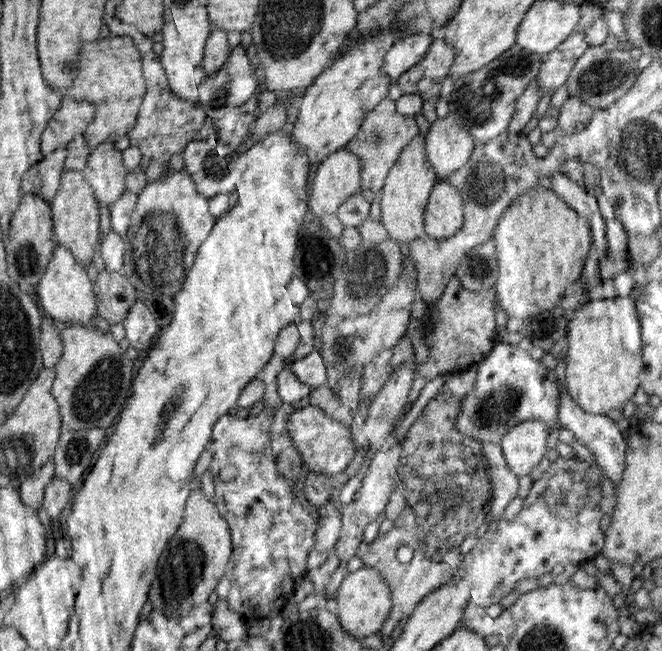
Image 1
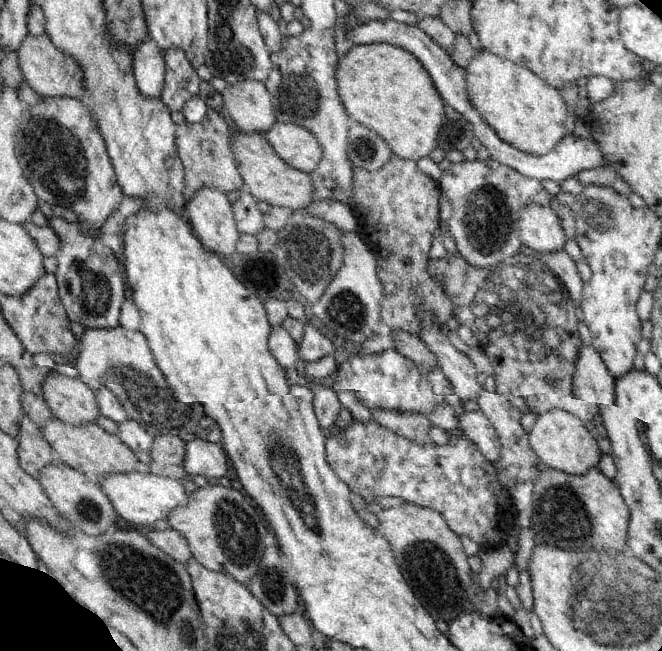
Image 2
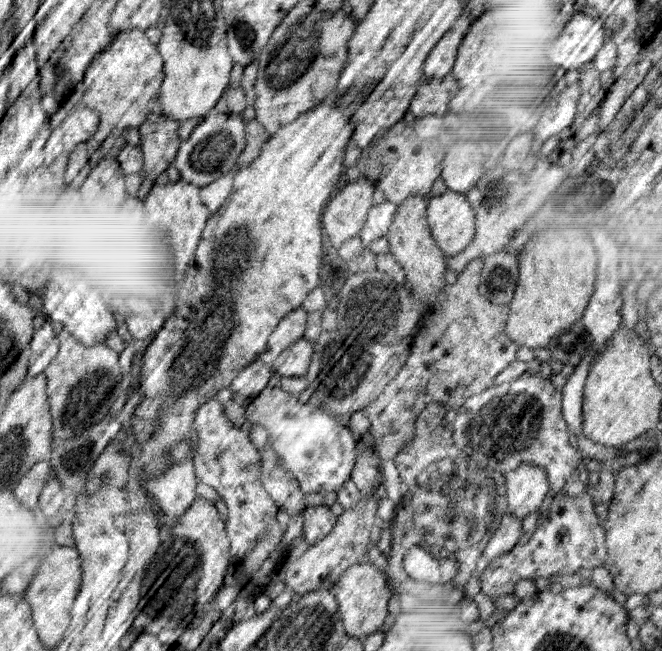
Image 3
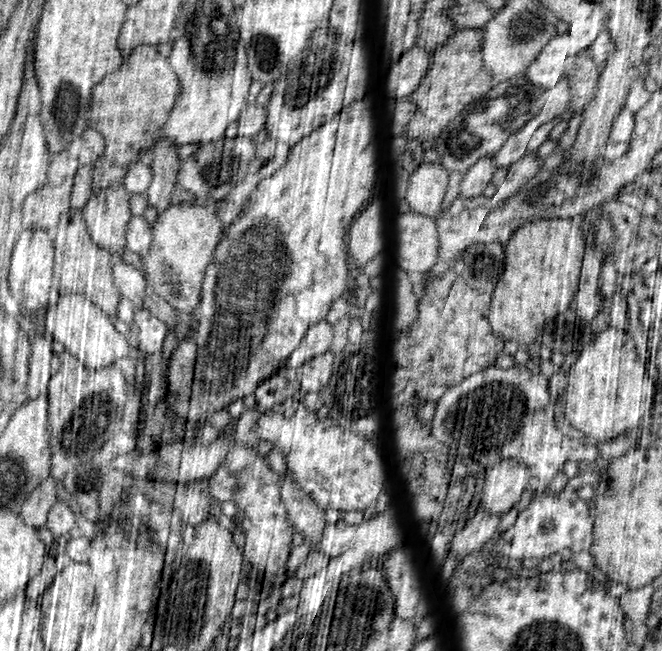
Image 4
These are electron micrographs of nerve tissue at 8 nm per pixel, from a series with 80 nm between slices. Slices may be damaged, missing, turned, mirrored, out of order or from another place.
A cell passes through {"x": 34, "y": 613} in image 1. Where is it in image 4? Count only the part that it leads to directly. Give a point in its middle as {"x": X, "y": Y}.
{"x": 65, "y": 604}

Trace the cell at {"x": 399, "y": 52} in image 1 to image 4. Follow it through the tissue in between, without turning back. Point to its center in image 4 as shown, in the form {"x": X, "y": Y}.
{"x": 405, "y": 75}

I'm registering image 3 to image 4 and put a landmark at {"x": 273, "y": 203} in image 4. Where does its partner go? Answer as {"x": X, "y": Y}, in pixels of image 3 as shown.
{"x": 255, "y": 190}

